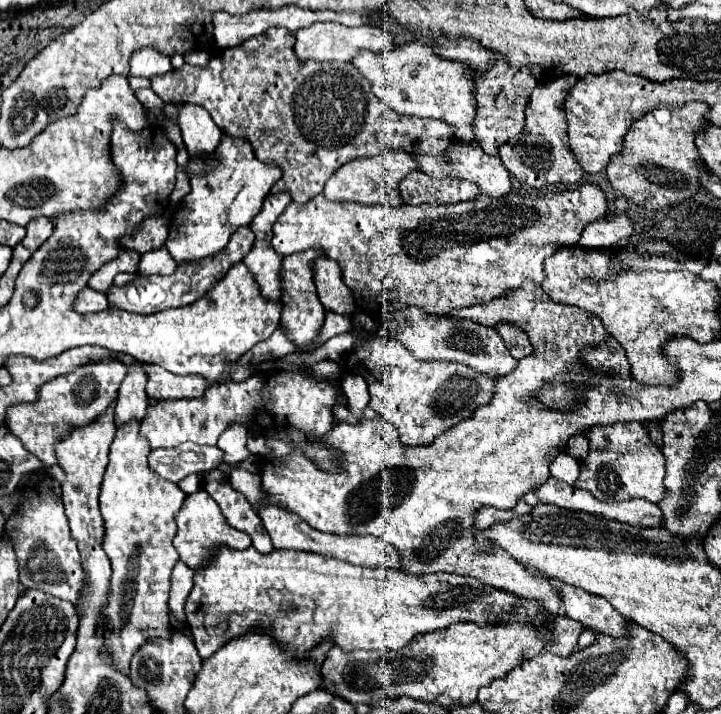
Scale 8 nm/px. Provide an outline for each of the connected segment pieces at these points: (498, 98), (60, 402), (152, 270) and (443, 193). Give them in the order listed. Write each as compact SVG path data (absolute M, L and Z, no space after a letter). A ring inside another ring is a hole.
M412 33L416 39L426 41L428 45L434 47L434 53L442 59L450 59L450 61L458 61L468 65L468 69L472 71L472 81L474 81L474 97L478 101L478 115L474 119L474 137L476 143L488 153L488 155L498 155L500 145L508 143L508 139L516 137L522 133L524 127L524 109L530 101L530 93L536 87L536 79L530 73L528 67L520 67L514 69L512 65L508 65L506 57L500 55L498 51L492 51L484 45L480 45L474 39L448 39L444 35L440 37L424 37L420 33Z
M108 357L100 361L90 361L72 373L60 375L38 389L38 399L32 403L16 403L6 409L6 425L22 445L34 453L46 467L56 465L54 443L70 433L72 427L90 423L96 415L106 411L106 407L116 399L118 387L126 377L126 365L120 359Z
M166 247L158 251L148 251L140 257L138 273L140 275L170 275L176 271L176 263L170 259L170 253Z
M412 171L398 183L400 197L406 205L422 205L422 203L454 203L454 201L466 201L478 197L478 187L460 181L456 177L446 179L434 179L424 175L422 171Z

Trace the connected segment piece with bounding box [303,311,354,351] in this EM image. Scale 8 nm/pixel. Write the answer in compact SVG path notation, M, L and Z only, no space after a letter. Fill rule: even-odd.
M326 311L326 321L324 321L324 327L320 329L320 337L316 339L316 343L314 343L314 345L304 348L303 351L315 349L322 345L324 341L328 341L330 337L340 335L340 333L354 333L352 317L350 317L350 315L338 315L338 313Z

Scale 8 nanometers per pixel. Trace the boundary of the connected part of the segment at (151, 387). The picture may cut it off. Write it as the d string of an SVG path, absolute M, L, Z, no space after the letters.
M144 365L148 371L148 387L146 393L154 395L154 399L178 399L178 397L200 397L208 387L206 379L200 375L188 375L188 377L176 377L168 371Z

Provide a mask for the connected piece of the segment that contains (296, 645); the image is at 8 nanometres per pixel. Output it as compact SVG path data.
M220 547L214 563L210 567L194 573L194 591L186 601L188 625L202 659L212 657L228 641L246 635L248 631L266 631L274 637L286 651L294 657L304 659L322 641L332 641L342 651L354 649L382 649L400 651L414 635L430 633L436 629L446 629L452 623L478 623L490 625L492 621L502 621L510 615L510 607L518 603L520 597L494 591L470 577L462 575L420 575L414 577L404 571L390 569L362 569L354 567L336 557L324 557L318 553L294 551L294 549L274 549L268 555L254 551L254 547L242 551L230 551Z

